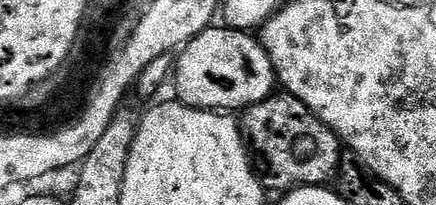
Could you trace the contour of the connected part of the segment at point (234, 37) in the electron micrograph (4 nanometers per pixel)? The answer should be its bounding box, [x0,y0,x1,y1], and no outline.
[196,28,278,112]

